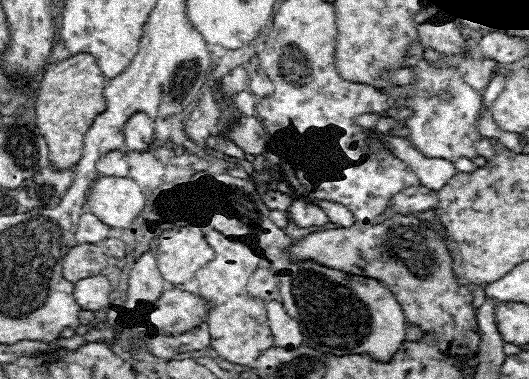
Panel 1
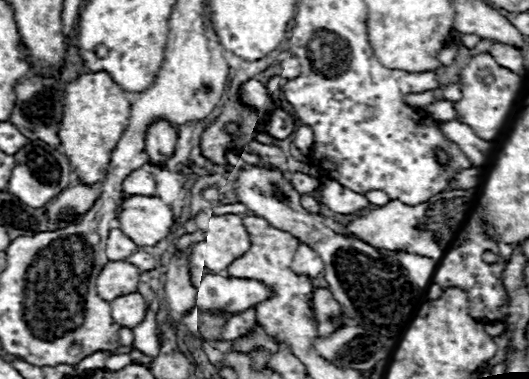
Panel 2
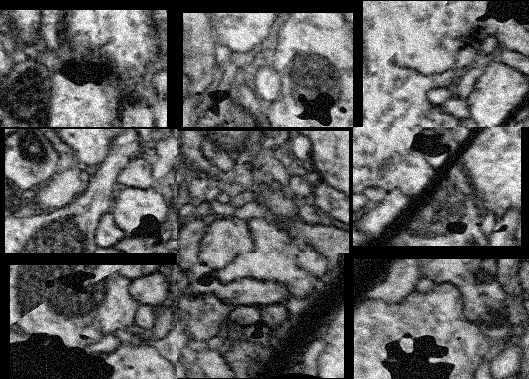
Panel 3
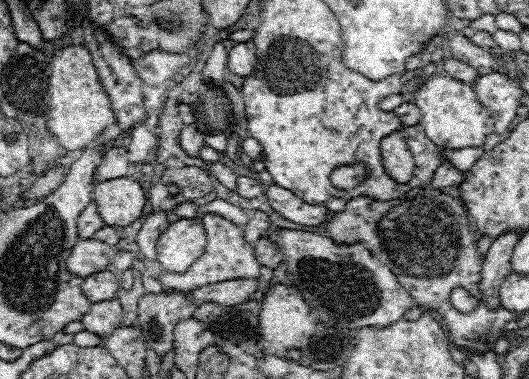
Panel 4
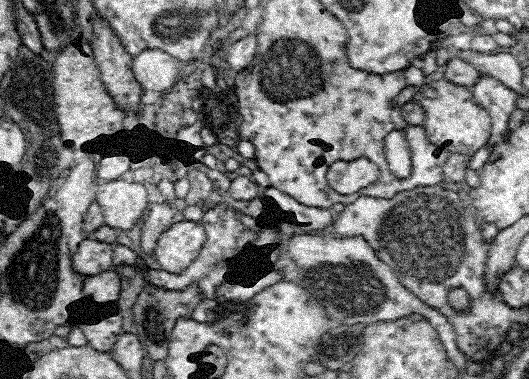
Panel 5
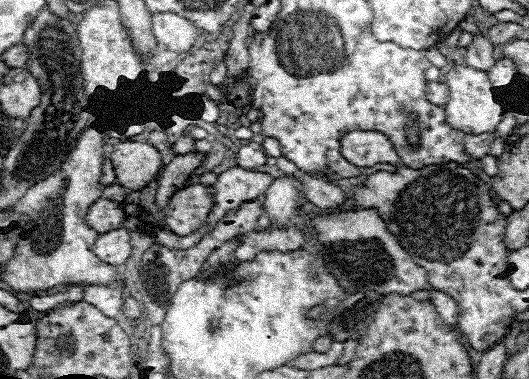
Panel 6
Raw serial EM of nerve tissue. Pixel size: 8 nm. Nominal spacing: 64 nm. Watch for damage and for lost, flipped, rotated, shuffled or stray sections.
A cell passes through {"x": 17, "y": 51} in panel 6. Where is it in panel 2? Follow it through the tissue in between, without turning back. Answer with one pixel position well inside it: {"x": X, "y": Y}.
{"x": 9, "y": 139}

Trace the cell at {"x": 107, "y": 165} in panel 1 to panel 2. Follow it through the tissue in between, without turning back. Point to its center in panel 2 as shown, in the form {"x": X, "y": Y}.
{"x": 140, "y": 183}

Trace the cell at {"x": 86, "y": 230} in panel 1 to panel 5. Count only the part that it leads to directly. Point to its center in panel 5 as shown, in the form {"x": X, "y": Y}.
{"x": 94, "y": 220}

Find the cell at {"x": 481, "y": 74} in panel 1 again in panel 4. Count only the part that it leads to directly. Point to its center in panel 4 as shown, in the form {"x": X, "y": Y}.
{"x": 465, "y": 73}

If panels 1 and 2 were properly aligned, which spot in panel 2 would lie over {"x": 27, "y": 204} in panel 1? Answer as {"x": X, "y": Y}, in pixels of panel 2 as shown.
{"x": 54, "y": 225}

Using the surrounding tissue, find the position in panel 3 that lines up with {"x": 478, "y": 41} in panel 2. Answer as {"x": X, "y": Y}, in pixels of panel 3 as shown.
{"x": 491, "y": 41}

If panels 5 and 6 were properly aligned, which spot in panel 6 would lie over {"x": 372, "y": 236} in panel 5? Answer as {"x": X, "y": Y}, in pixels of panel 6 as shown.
{"x": 382, "y": 211}

